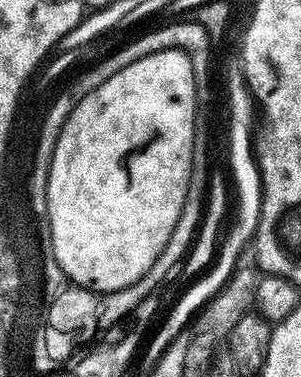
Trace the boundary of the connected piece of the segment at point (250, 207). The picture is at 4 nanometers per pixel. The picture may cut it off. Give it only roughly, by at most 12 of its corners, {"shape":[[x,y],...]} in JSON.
{"shape":[[226,67],[236,209],[211,267],[167,314],[184,329],[219,293],[258,229],[262,179],[246,74]]}

